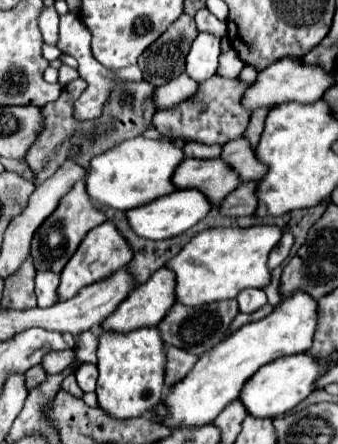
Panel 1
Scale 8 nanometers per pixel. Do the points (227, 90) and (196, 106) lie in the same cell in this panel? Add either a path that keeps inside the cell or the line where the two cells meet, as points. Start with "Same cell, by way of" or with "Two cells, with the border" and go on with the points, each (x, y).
Same cell, by way of (211, 95)

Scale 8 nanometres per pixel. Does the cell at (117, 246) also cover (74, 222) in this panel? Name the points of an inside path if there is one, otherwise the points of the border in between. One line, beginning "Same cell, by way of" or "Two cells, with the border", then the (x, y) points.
Two cells, with the border (60, 274), (67, 266), (69, 259), (75, 254), (85, 235), (91, 229), (98, 227), (107, 220)

